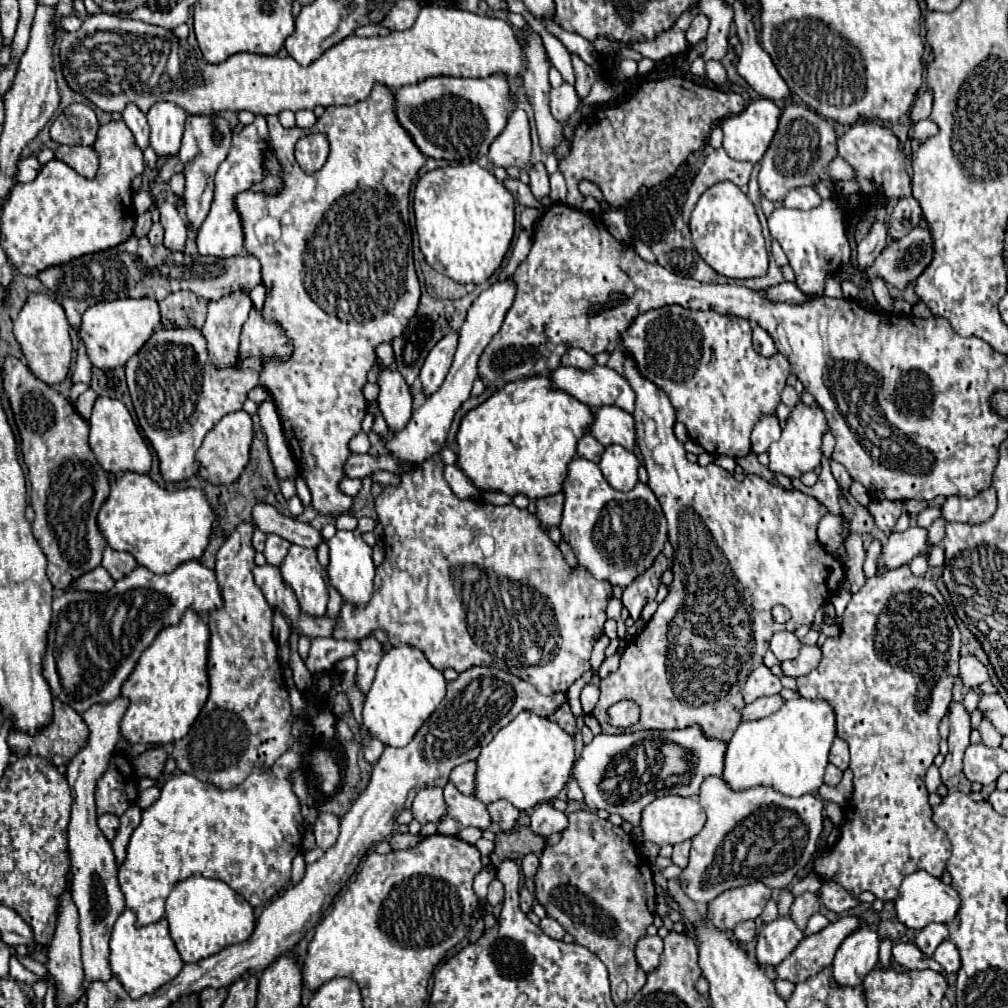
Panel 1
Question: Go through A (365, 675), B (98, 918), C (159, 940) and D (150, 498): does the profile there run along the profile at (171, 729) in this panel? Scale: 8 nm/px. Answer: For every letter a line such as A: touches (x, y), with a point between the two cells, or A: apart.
A: apart
B: touches (123, 714)
C: apart
D: apart

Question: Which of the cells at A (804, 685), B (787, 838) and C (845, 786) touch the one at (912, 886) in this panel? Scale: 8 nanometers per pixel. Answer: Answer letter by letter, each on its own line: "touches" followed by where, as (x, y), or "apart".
A: touches (912, 874)
B: apart
C: apart

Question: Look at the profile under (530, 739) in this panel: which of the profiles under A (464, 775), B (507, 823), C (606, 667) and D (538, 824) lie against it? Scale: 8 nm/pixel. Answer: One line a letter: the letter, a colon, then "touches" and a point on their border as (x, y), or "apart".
A: touches (475, 777)
B: touches (506, 800)
C: apart
D: touches (540, 803)

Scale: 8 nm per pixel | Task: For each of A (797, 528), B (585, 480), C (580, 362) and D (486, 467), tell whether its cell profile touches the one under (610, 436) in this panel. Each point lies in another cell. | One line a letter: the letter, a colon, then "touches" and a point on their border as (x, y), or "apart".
A: touches (635, 428)
B: apart
C: apart
D: touches (592, 421)

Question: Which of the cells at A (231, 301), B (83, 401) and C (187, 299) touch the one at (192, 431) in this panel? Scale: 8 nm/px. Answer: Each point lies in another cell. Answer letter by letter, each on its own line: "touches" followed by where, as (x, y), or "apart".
A: touches (237, 348)
B: apart
C: touches (181, 326)

